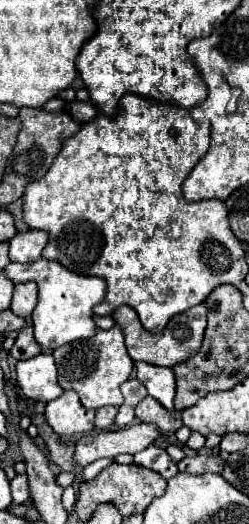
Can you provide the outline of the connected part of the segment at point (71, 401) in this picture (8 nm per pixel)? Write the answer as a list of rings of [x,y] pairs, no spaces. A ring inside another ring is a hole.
[[[65,391],[61,397],[47,403],[45,419],[57,435],[73,437],[93,429],[95,411],[85,409],[75,391]]]

